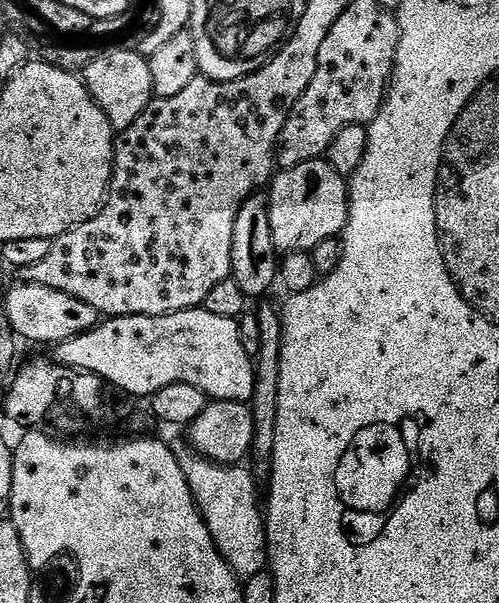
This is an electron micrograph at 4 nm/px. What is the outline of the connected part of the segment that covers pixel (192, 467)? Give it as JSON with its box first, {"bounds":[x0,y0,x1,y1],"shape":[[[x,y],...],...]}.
{"bounds":[171,440,268,579],"shape":[[[187,440],[171,442],[174,459],[190,483],[192,498],[200,508],[200,518],[210,531],[218,551],[237,578],[247,579],[265,572],[268,565],[268,535],[262,516],[262,497],[256,494],[256,481],[248,469],[239,464],[220,465],[206,459]]]}

